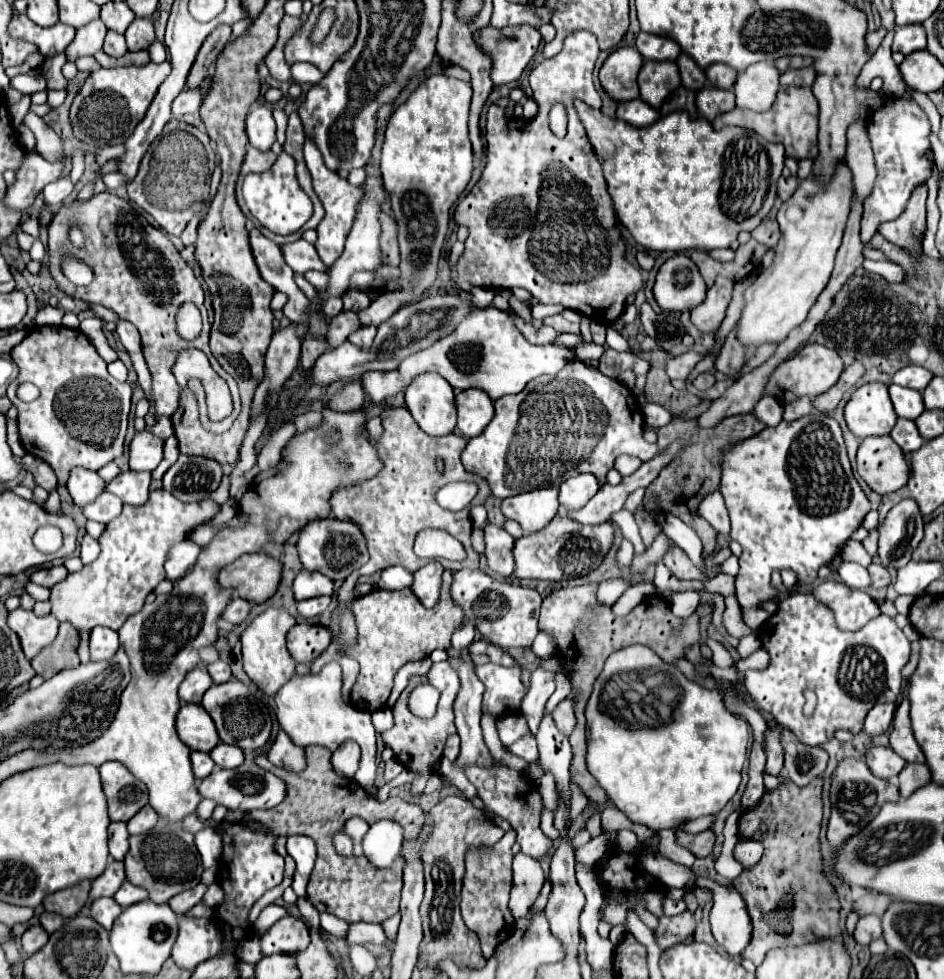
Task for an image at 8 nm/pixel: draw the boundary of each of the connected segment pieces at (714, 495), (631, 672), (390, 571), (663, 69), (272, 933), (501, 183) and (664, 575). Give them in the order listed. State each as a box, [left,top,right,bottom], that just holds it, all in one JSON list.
[[698,489,730,533],[586,645,750,831],[376,567,412,591],[638,61,680,109],[260,915,310,955],[454,31,642,323],[654,563,698,591]]

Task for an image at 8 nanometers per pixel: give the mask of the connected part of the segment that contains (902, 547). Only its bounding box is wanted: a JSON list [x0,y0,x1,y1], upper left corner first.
[878,499,924,567]

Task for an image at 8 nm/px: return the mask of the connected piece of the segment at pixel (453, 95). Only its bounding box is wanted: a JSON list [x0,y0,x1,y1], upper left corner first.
[358,75,472,327]

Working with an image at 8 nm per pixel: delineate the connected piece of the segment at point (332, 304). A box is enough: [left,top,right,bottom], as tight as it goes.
[322,297,343,318]

